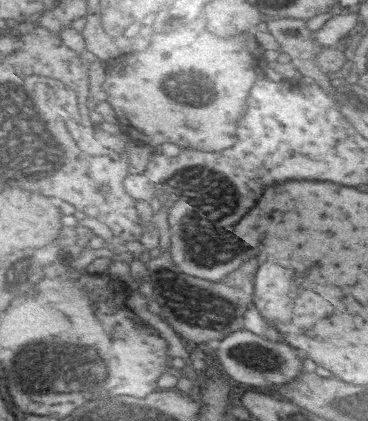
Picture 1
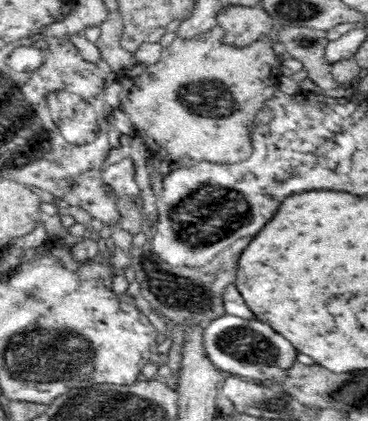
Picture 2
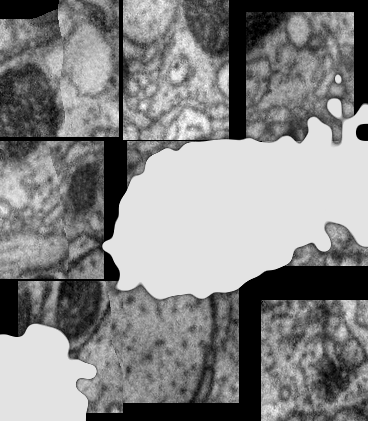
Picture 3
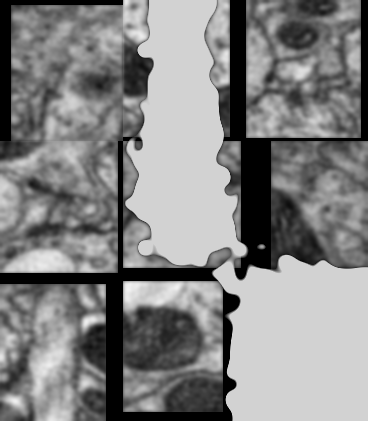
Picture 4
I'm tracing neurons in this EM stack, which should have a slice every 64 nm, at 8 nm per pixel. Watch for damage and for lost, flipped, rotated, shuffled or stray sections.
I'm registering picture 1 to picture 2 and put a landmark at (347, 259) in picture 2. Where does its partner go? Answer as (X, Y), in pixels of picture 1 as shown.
(329, 247)

